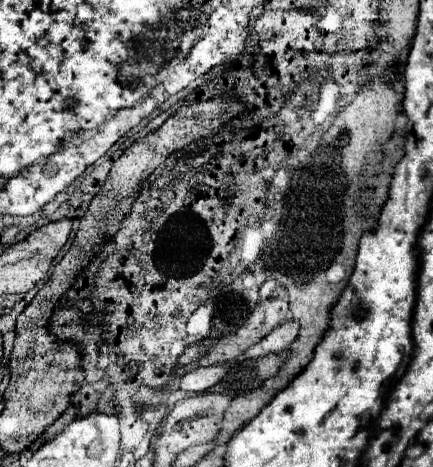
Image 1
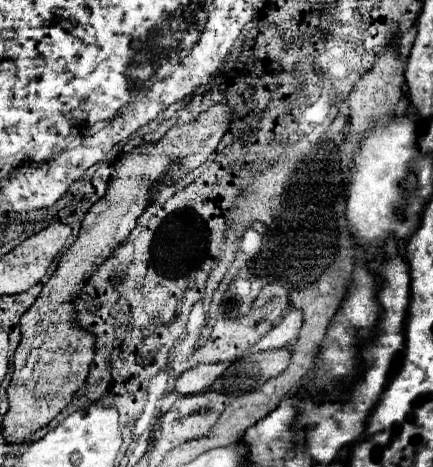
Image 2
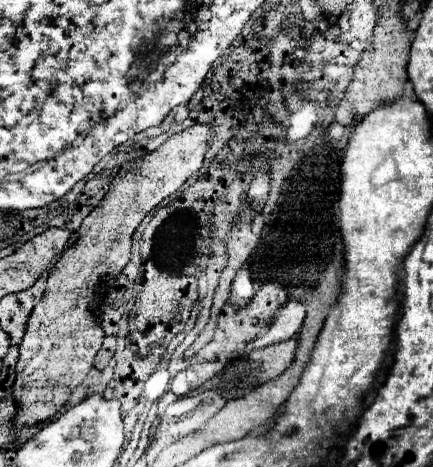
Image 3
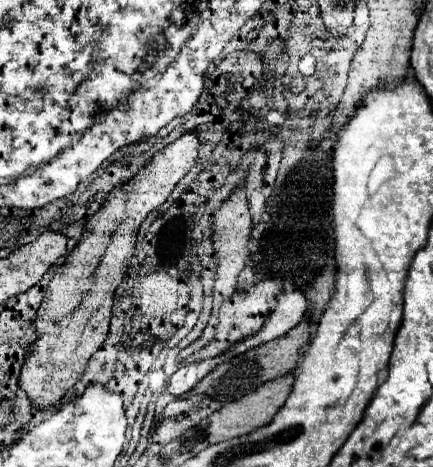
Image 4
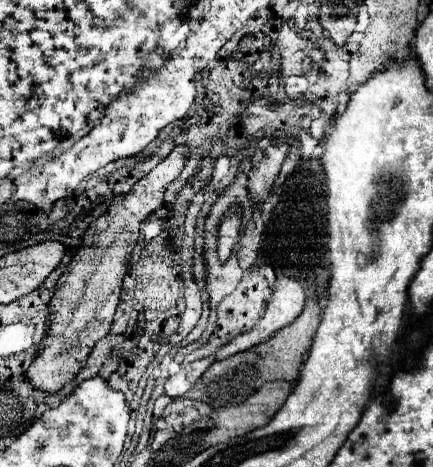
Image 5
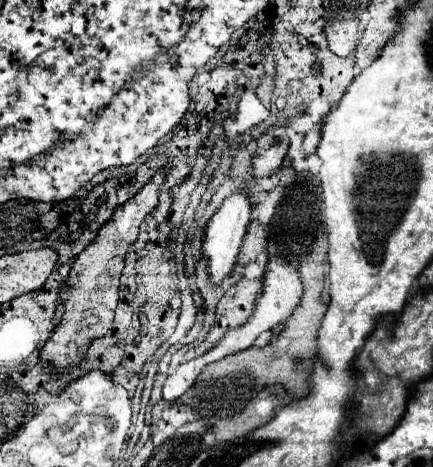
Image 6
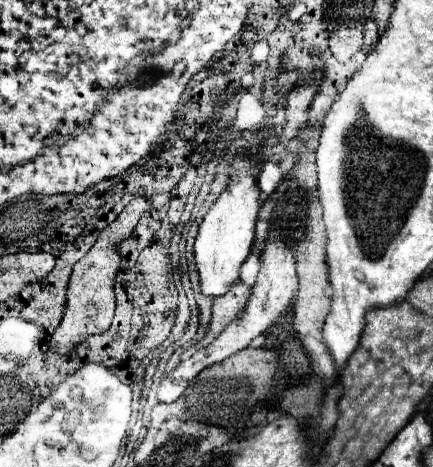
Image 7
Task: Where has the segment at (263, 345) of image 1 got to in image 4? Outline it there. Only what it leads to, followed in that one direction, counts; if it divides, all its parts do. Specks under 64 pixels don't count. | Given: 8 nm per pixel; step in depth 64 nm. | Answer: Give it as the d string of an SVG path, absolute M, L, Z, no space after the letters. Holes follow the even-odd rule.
M298 288L284 290L278 296L274 310L266 316L264 326L256 334L250 336L250 342L264 344L268 340L274 340L276 336L284 336L284 332L294 328L304 318L306 308L308 304L304 300L304 294Z

